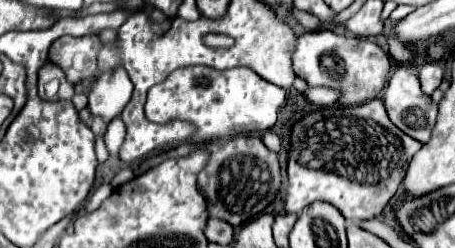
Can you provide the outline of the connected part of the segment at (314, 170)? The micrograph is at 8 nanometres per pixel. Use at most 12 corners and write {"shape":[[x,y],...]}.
{"shape":[[380,99],[292,129],[288,213],[372,219],[422,145]]}

